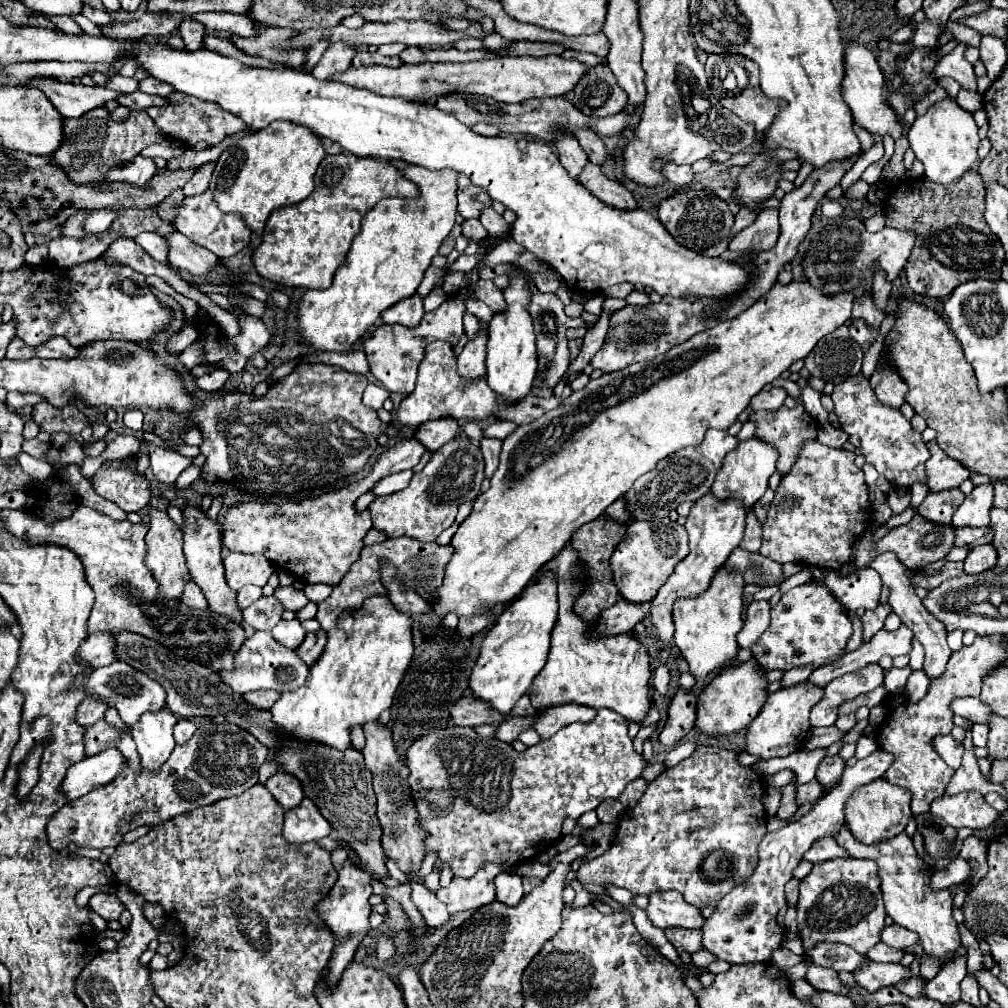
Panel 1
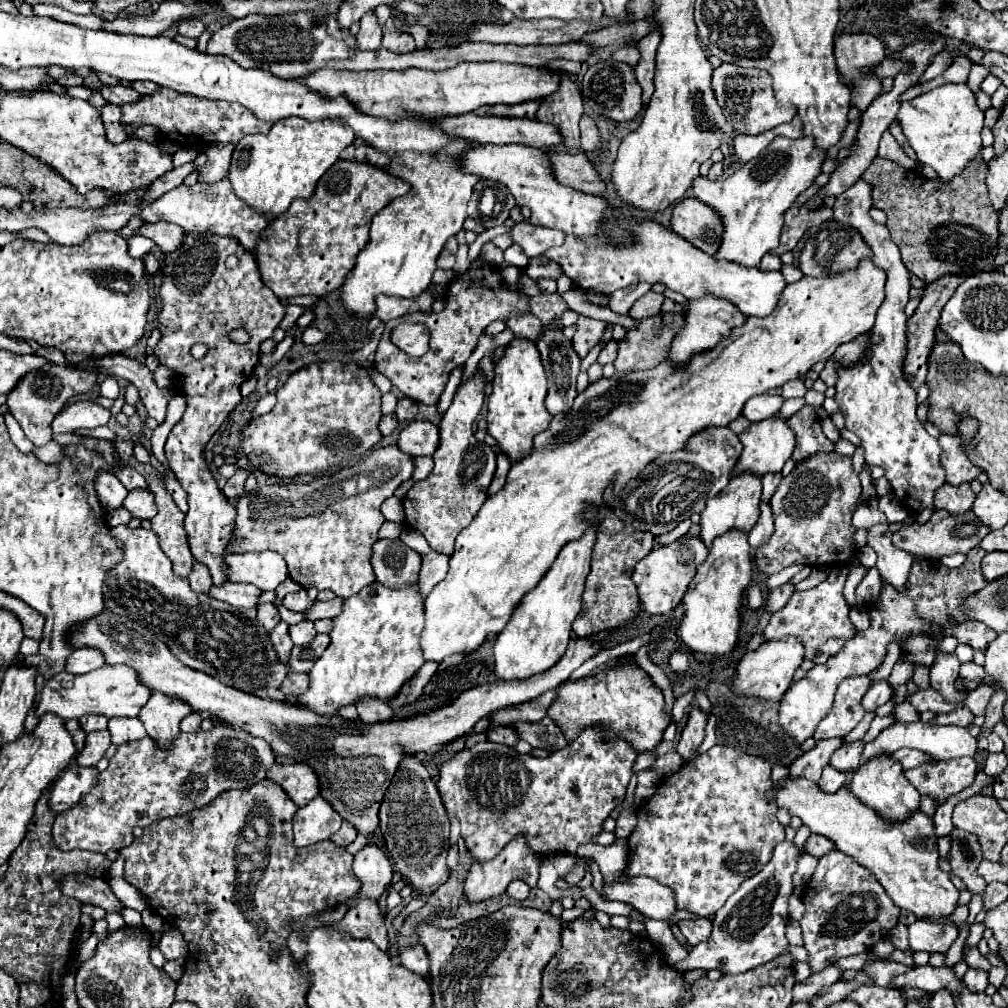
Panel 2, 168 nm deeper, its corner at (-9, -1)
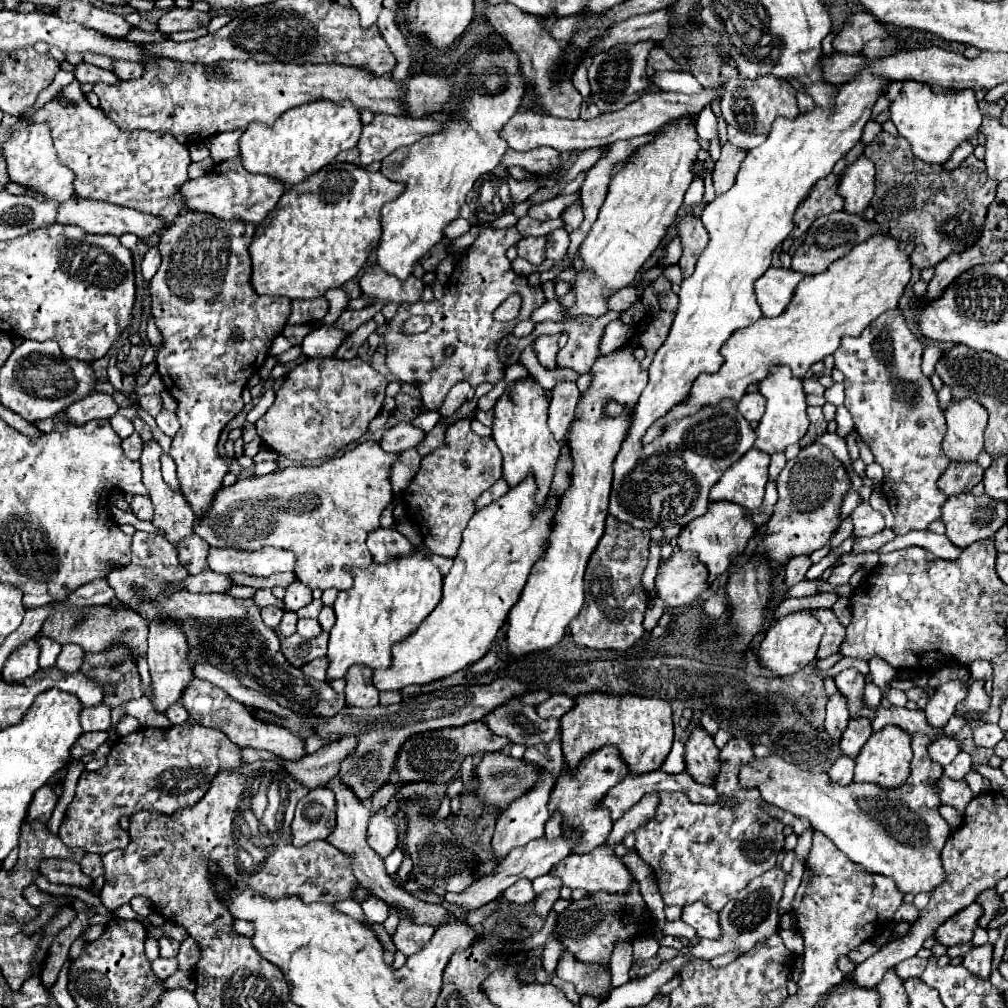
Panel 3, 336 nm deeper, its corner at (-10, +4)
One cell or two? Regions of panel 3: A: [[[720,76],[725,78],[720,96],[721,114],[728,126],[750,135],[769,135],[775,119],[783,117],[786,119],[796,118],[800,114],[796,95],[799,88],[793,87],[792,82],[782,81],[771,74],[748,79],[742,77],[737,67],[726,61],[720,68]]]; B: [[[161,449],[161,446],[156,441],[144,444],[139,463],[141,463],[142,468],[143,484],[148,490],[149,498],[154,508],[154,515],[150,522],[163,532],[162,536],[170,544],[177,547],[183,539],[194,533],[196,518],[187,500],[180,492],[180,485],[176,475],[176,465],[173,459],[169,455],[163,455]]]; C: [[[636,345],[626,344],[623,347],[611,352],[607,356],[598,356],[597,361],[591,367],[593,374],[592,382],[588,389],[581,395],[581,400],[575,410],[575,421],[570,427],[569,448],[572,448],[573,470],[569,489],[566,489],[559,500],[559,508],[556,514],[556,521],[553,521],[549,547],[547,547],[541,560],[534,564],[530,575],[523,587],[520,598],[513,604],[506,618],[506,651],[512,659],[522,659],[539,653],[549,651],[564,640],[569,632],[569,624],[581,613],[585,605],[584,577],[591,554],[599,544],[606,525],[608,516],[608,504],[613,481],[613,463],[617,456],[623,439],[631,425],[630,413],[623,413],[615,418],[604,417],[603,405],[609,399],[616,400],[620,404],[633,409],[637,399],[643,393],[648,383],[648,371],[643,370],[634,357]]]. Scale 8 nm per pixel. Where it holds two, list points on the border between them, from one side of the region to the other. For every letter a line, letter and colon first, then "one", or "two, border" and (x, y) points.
A: one
B: two, border (162, 454), (159, 459), (161, 477), (172, 489), (179, 491)
C: one

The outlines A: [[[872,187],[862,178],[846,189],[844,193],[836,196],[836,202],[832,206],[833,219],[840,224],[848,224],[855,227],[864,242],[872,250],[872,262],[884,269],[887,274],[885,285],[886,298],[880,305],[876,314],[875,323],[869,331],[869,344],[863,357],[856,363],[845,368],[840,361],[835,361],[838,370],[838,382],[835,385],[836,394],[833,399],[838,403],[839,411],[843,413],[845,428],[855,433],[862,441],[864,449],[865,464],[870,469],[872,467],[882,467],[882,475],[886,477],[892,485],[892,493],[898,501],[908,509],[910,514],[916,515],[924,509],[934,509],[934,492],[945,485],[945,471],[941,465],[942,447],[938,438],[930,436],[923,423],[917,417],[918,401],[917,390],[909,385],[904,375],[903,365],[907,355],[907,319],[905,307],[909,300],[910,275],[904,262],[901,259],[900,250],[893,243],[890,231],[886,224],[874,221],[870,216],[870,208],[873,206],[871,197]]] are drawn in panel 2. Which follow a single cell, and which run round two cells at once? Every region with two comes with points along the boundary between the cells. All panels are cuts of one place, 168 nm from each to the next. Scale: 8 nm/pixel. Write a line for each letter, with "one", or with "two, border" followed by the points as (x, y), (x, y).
A: one

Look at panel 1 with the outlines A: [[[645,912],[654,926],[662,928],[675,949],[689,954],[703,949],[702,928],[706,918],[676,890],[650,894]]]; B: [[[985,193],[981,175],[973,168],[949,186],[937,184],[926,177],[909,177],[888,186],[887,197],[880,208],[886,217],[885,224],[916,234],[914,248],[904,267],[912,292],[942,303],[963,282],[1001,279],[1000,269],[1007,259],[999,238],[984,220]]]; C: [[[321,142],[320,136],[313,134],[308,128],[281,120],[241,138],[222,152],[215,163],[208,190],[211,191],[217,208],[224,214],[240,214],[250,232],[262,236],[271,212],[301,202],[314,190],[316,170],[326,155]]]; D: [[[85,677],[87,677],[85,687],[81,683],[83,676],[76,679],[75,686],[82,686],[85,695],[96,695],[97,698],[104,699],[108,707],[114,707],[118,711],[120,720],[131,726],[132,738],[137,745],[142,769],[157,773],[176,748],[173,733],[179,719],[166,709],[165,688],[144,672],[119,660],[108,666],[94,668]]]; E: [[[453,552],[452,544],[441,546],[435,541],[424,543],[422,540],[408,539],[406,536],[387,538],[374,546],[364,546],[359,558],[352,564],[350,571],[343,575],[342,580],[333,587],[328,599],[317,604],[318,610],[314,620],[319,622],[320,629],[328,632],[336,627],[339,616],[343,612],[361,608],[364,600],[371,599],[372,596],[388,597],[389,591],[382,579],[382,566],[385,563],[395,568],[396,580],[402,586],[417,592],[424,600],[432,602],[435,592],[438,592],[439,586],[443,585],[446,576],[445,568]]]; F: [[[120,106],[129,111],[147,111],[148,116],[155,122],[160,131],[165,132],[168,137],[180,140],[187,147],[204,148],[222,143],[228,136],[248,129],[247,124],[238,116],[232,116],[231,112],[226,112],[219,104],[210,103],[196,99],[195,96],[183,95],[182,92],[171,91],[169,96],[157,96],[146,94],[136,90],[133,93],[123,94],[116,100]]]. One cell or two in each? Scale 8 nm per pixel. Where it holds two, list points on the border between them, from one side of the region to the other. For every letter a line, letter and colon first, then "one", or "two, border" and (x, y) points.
A: two, border (663, 930), (667, 927), (687, 927), (701, 931)
B: one
C: one
D: two, border (165, 709), (147, 711), (131, 726)
E: one
F: two, border (167, 97), (166, 104), (152, 106), (146, 110)

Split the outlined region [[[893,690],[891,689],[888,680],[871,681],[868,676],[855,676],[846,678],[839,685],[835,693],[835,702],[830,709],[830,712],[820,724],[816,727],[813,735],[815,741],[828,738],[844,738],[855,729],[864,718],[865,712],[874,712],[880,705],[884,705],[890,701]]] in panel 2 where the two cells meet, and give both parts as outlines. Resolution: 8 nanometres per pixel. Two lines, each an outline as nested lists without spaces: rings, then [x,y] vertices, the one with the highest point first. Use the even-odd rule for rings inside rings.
[[[868,676],[846,678],[835,693],[835,702],[830,712],[816,727],[815,741],[828,738],[844,738],[864,718],[862,698],[870,688]]]
[[[888,680],[871,681],[870,688],[862,698],[862,706],[867,712],[874,712],[880,705],[884,705],[890,701],[893,690],[891,689]]]

